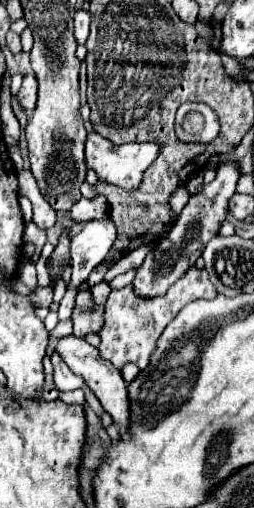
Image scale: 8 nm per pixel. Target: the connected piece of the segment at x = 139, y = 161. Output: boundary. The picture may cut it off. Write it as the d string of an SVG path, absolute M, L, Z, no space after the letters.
M90 133L86 141L86 165L94 169L98 179L122 189L140 189L140 181L144 171L152 164L158 155L158 145L154 143L126 143L126 145L112 145L112 141L100 137L98 133Z

